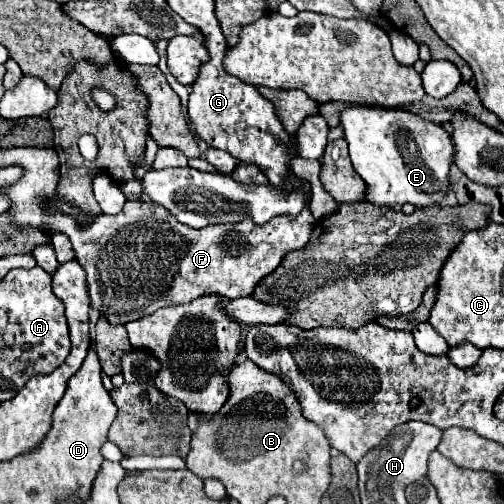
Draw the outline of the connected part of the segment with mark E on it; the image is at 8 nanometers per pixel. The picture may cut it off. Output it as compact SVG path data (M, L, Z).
M374 106L346 108L342 112L342 126L346 132L346 142L350 146L350 160L354 164L354 170L366 182L366 192L364 192L366 202L380 208L384 206L400 208L404 204L426 208L426 206L436 206L446 198L450 190L448 172L450 166L454 164L454 144L446 128L406 110L394 110L394 108L390 110L390 108L374 108Z

